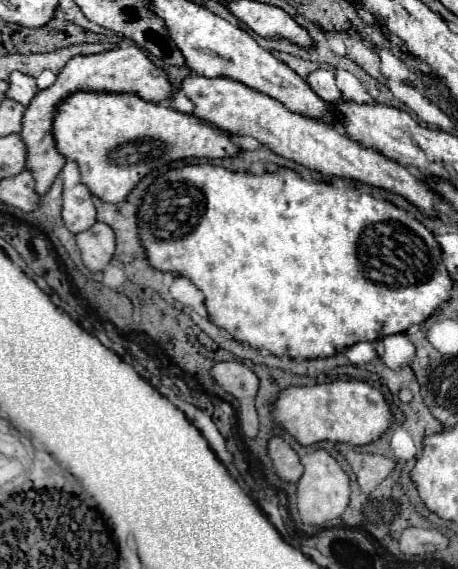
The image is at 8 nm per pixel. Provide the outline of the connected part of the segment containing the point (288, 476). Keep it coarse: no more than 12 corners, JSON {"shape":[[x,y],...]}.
{"shape":[[270,438],[268,456],[284,482],[302,476],[300,458],[282,438]]}

